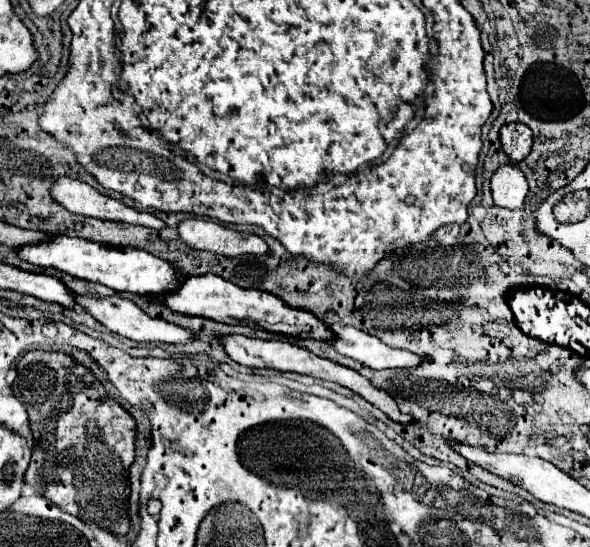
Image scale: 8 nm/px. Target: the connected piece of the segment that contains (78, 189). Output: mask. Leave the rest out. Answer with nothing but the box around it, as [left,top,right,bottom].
[51,178,165,228]

